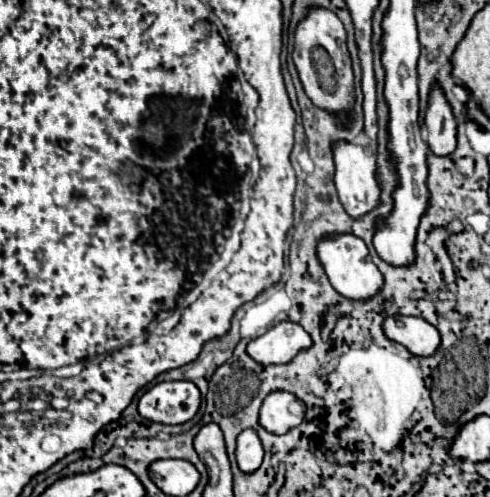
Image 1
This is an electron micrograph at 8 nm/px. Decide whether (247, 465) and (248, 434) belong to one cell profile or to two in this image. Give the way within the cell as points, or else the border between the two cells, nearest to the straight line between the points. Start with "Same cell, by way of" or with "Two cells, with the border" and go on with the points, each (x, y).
Same cell, by way of (242, 449)

